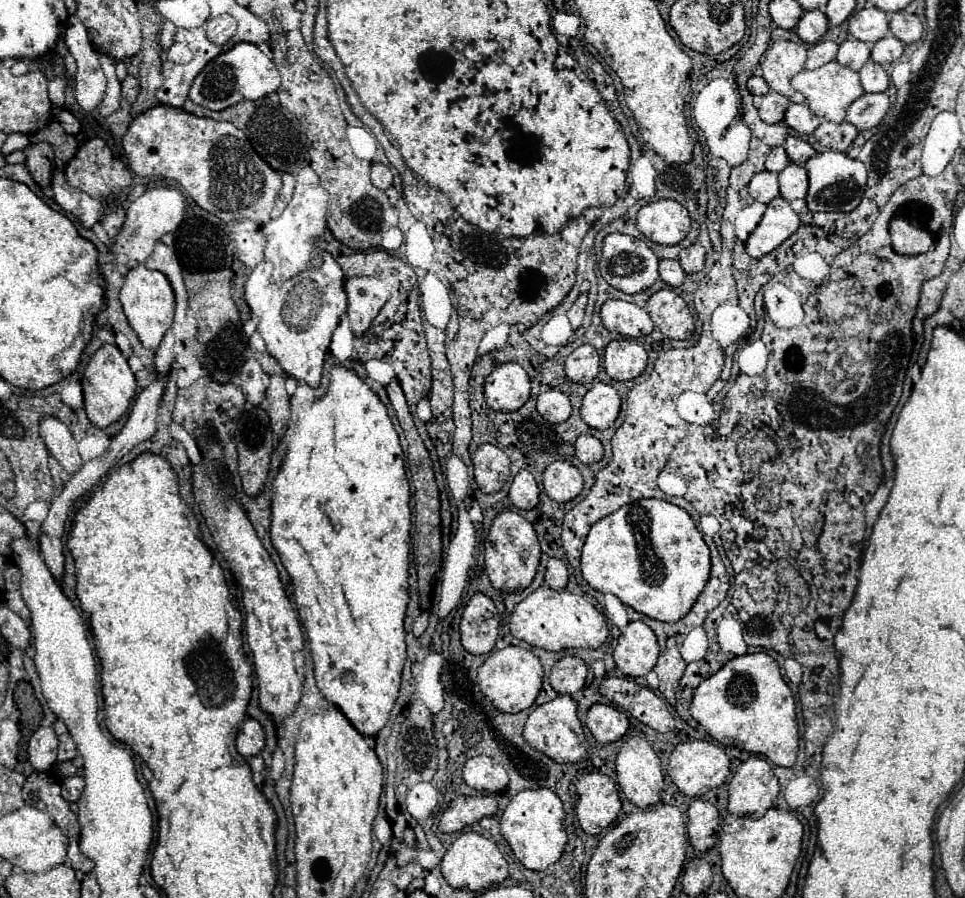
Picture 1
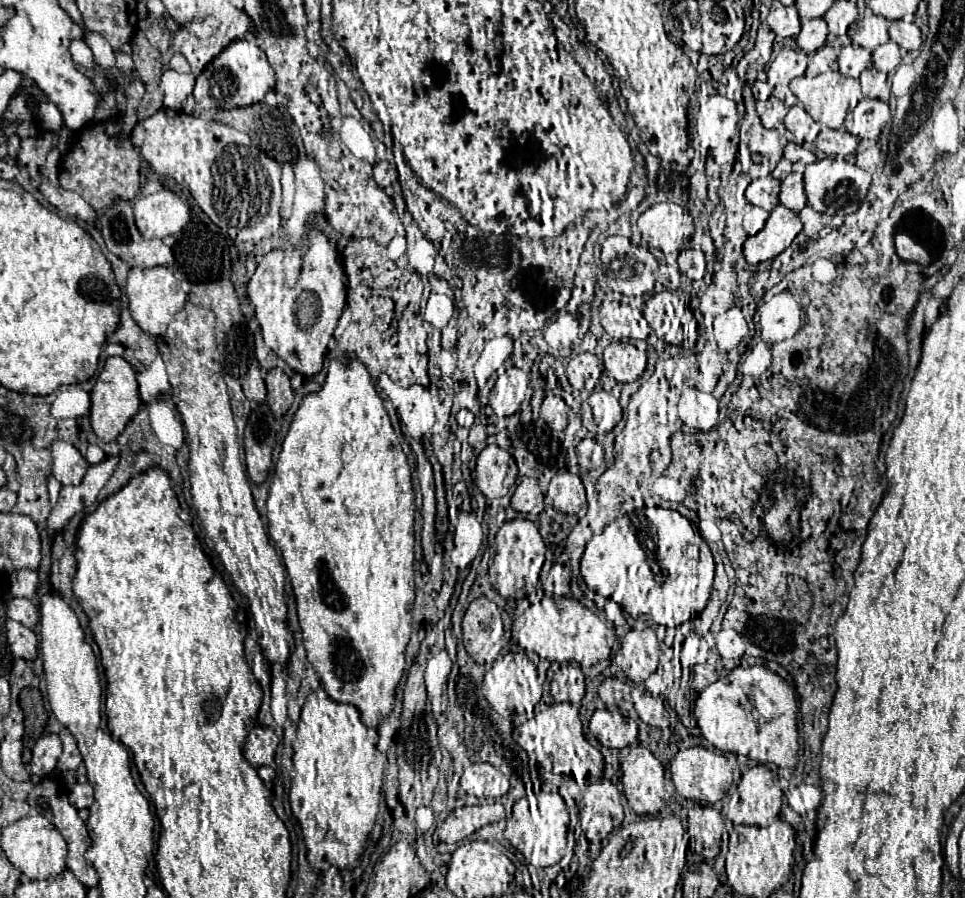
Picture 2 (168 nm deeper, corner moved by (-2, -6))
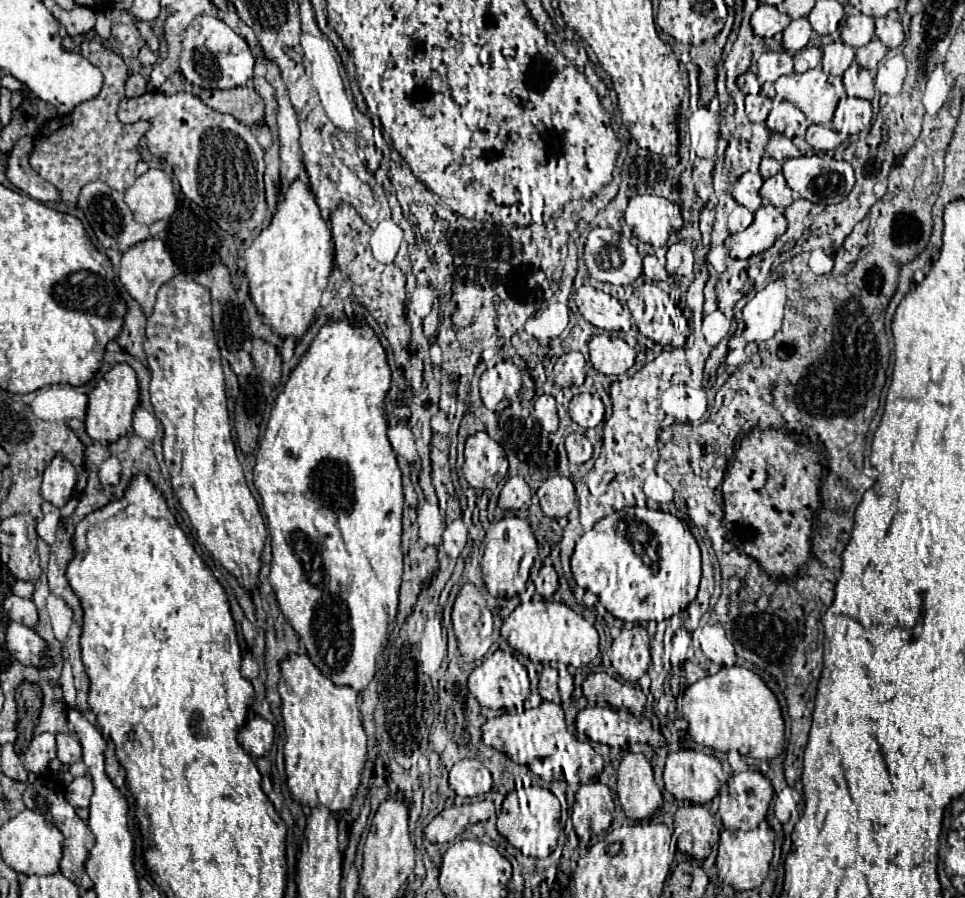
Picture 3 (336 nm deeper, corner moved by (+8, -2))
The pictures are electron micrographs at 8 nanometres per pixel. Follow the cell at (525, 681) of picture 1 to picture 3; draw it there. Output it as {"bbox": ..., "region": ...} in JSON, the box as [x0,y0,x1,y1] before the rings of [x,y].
{"bbox":[467,650,530,716],"region":[[[497,650],[471,672],[467,688],[483,708],[490,709],[491,714],[499,712],[500,716],[524,711],[524,702],[530,694],[530,681],[526,668],[519,663],[513,652]]]}

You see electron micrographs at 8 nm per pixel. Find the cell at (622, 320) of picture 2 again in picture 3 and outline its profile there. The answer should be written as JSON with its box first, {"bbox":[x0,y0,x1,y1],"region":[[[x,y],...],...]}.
{"bbox":[575,286,631,330],"region":[[[581,286],[575,292],[575,304],[583,318],[601,330],[623,330],[631,328],[631,316],[623,310],[617,298],[595,290],[591,286]]]}

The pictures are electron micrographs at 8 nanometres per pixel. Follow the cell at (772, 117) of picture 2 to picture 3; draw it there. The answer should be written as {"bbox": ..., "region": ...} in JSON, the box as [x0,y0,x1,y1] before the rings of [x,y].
{"bbox":[745,93,772,123],"region":[[[763,93],[747,95],[745,98],[745,111],[751,122],[764,123],[771,108],[772,100]]]}

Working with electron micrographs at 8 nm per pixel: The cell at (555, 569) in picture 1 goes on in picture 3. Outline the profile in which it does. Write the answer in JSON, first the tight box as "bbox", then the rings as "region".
{"bbox":[533,558,559,599],"region":[[[546,558],[538,576],[533,580],[536,592],[544,599],[551,599],[559,588],[559,579],[550,559]]]}

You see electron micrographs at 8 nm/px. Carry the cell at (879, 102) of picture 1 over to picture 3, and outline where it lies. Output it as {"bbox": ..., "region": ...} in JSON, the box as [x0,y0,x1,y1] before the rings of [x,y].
{"bbox":[839,98,873,134],"region":[[[845,98],[839,104],[839,132],[845,134],[859,134],[861,130],[869,128],[871,118],[873,118],[873,106],[869,100],[861,100],[861,98]]]}

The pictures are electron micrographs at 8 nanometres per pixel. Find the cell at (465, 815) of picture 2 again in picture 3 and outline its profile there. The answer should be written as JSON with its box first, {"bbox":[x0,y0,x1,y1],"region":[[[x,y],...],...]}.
{"bbox":[425,806,467,842],"region":[[[455,806],[445,808],[441,814],[437,814],[425,828],[425,838],[431,842],[453,842],[457,836],[463,834],[465,826],[467,826],[467,818],[463,816],[463,812]]]}

